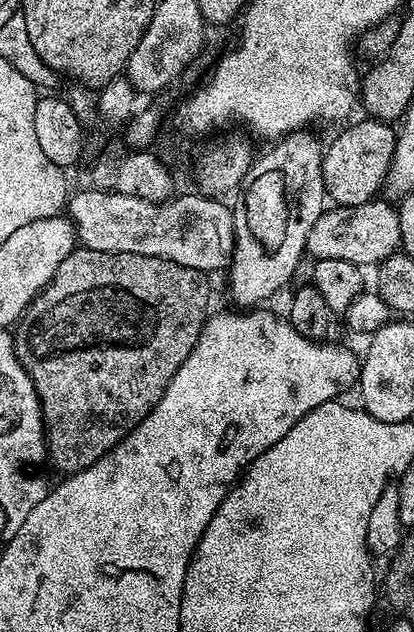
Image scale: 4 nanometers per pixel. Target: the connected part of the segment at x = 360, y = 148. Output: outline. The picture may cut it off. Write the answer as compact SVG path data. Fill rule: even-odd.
M364 117L361 123L348 127L323 152L322 173L324 193L333 204L357 207L371 203L387 184L388 170L396 153L397 132L391 131L387 122L375 117Z

